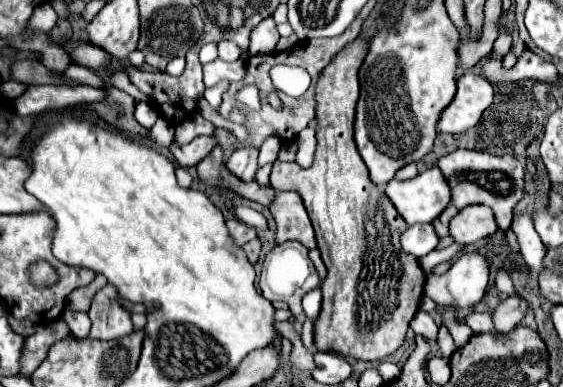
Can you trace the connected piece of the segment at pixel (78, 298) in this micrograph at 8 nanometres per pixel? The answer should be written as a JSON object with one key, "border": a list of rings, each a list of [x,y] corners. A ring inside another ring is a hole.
{"border":[[[96,274],[94,281],[87,289],[77,289],[67,296],[66,308],[73,311],[88,312],[91,306],[92,297],[107,283],[107,279],[102,274]]]}

